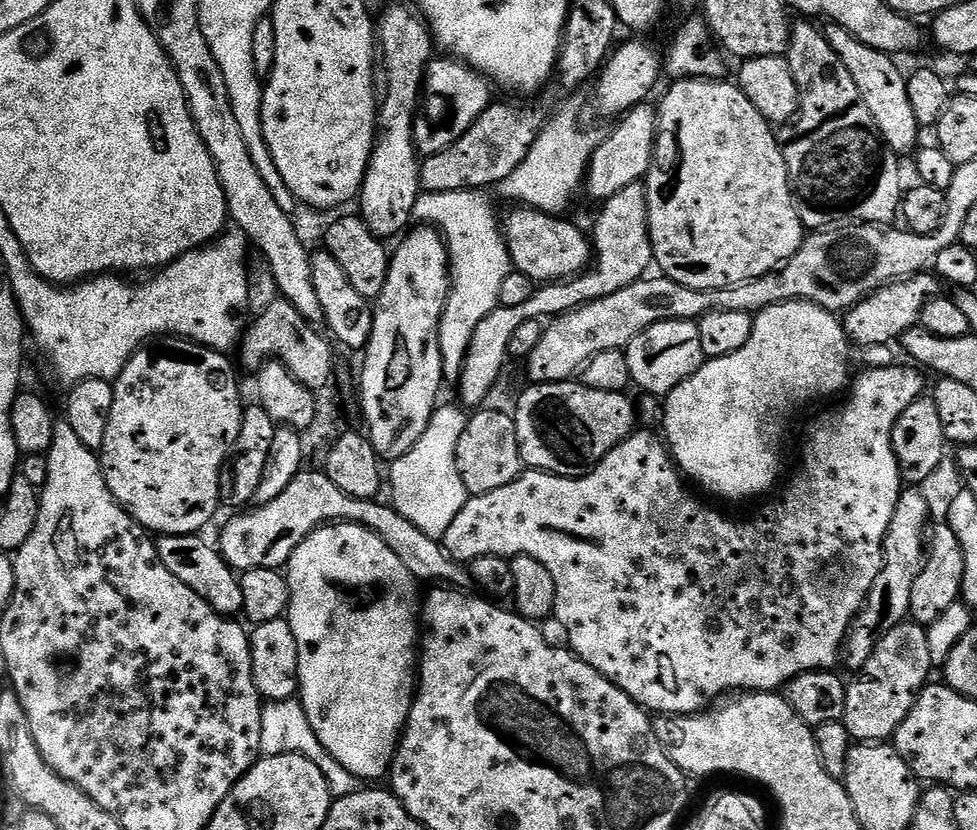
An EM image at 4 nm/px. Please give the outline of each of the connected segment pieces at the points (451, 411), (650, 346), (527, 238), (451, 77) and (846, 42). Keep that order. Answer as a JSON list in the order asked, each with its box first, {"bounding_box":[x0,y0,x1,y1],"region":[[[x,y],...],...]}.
[{"bounding_box":[386,404,469,538],"region":[[[448,404],[445,408],[444,405],[437,407],[430,418],[426,434],[422,434],[422,438],[413,440],[411,448],[403,452],[402,455],[395,457],[391,461],[392,469],[389,472],[387,469],[386,472],[387,483],[388,480],[392,483],[391,507],[396,508],[398,514],[402,514],[402,518],[414,522],[414,526],[418,526],[418,530],[422,530],[422,534],[437,538],[444,537],[446,530],[450,530],[450,522],[454,522],[454,518],[458,518],[458,510],[462,510],[462,506],[466,506],[469,498],[456,465],[458,438],[462,434],[462,430],[466,430],[469,413],[463,407],[453,404]]]},{"bounding_box":[626,320,705,398],"region":[[[659,320],[642,334],[635,336],[627,346],[626,355],[632,384],[644,392],[653,392],[659,398],[667,397],[686,378],[690,378],[705,362],[702,341],[698,339],[695,320]]]},{"bounding_box":[502,208,594,286],"region":[[[509,208],[512,209],[502,216],[502,235],[515,271],[526,274],[526,278],[543,286],[575,278],[591,265],[594,249],[589,237],[578,225],[564,220],[568,218],[550,212],[539,212],[536,208]]]},{"bounding_box":[412,58,493,157],"region":[[[433,58],[424,71],[424,87],[422,103],[419,105],[416,121],[412,123],[412,137],[416,143],[416,151],[421,157],[438,154],[438,150],[446,150],[493,103],[493,85],[487,76],[476,72],[462,60],[455,58]]]},{"bounding_box":[822,22,922,157],"region":[[[831,22],[825,25],[822,28],[824,37],[830,42],[830,46],[834,46],[834,54],[842,58],[842,66],[850,70],[854,78],[854,86],[858,86],[858,94],[862,94],[862,102],[866,102],[866,110],[870,110],[870,118],[874,118],[874,126],[878,126],[878,134],[882,134],[886,146],[895,156],[911,157],[921,143],[919,140],[922,129],[918,118],[914,118],[914,109],[910,107],[906,72],[896,65],[899,63],[887,52],[874,50],[874,46],[866,46],[866,42],[858,42],[858,38],[850,34],[850,30]]]}]

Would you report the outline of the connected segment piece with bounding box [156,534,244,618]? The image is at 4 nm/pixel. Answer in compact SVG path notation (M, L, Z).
M200 534L160 536L156 540L156 549L166 570L170 570L170 574L174 574L174 578L186 582L186 586L190 586L190 590L194 590L194 594L198 594L203 600L210 602L214 611L221 612L223 616L229 618L235 617L244 606L240 576L228 565L213 545L211 548L203 540L204 538Z

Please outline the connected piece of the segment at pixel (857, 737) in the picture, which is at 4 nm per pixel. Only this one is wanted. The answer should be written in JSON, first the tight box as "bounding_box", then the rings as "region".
{"bounding_box":[842,622,933,744],"region":[[[905,622],[894,626],[894,630],[890,630],[890,634],[882,638],[882,642],[878,642],[874,654],[865,662],[863,668],[853,675],[856,677],[847,681],[846,714],[842,723],[846,726],[853,741],[861,744],[883,744],[891,741],[896,735],[898,726],[906,722],[906,714],[914,710],[920,691],[924,689],[925,684],[929,683],[928,671],[933,671],[933,668],[927,627],[915,622]]]}

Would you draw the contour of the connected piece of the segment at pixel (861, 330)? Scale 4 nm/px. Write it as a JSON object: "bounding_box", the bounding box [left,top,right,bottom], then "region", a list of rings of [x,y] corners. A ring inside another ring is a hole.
{"bounding_box":[842,271,942,350],"region":[[[927,271],[916,273],[914,276],[893,280],[885,284],[877,292],[864,296],[862,302],[858,302],[853,308],[843,313],[842,323],[844,332],[848,335],[849,341],[863,350],[872,346],[891,345],[899,341],[906,330],[917,327],[920,323],[920,315],[926,306],[936,296],[941,295],[942,284],[935,275]]]}

